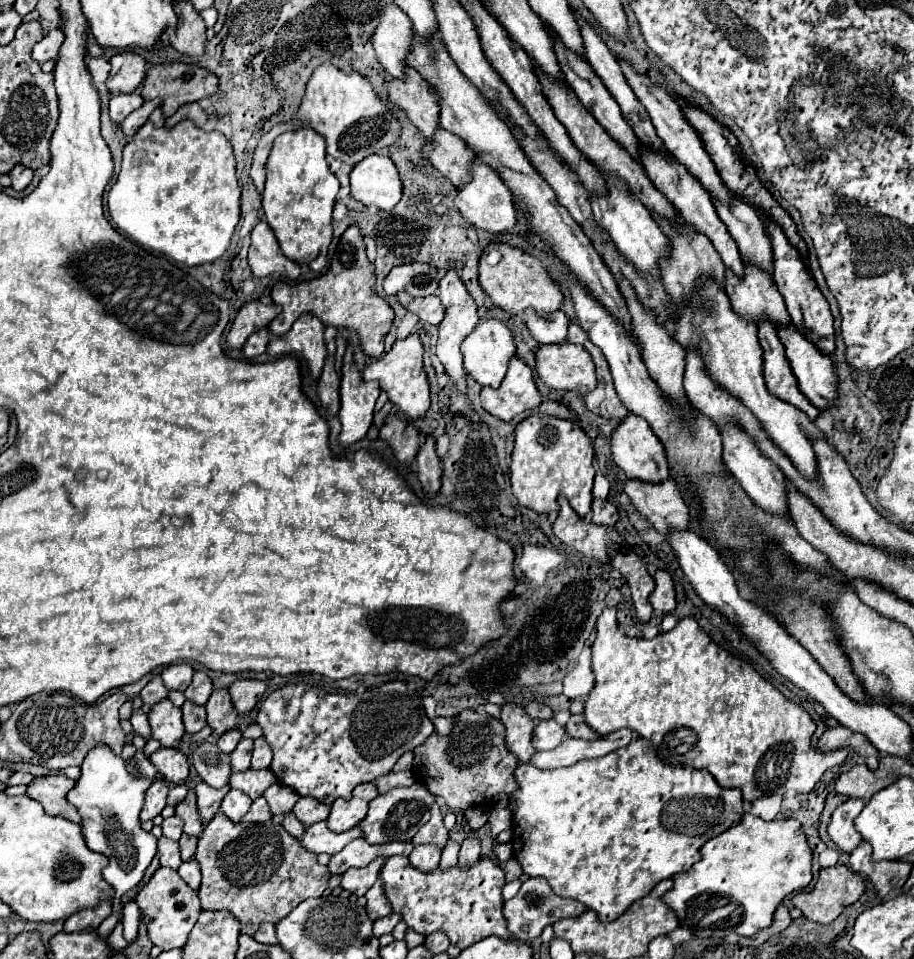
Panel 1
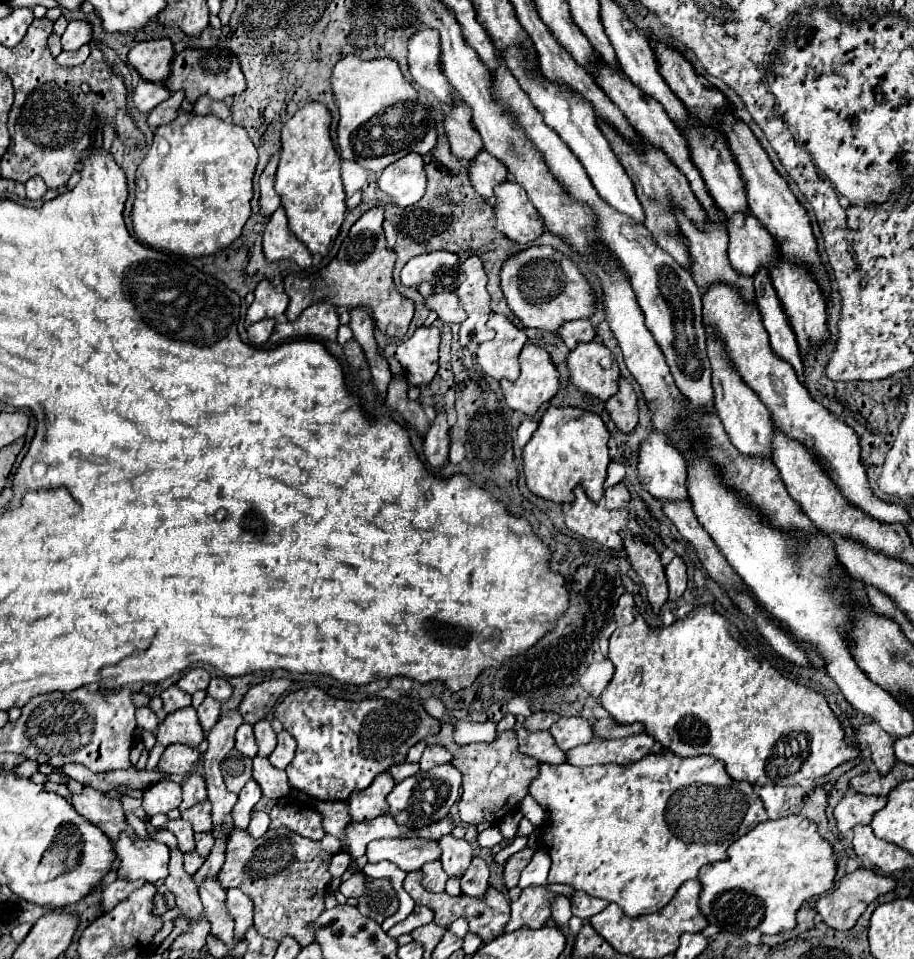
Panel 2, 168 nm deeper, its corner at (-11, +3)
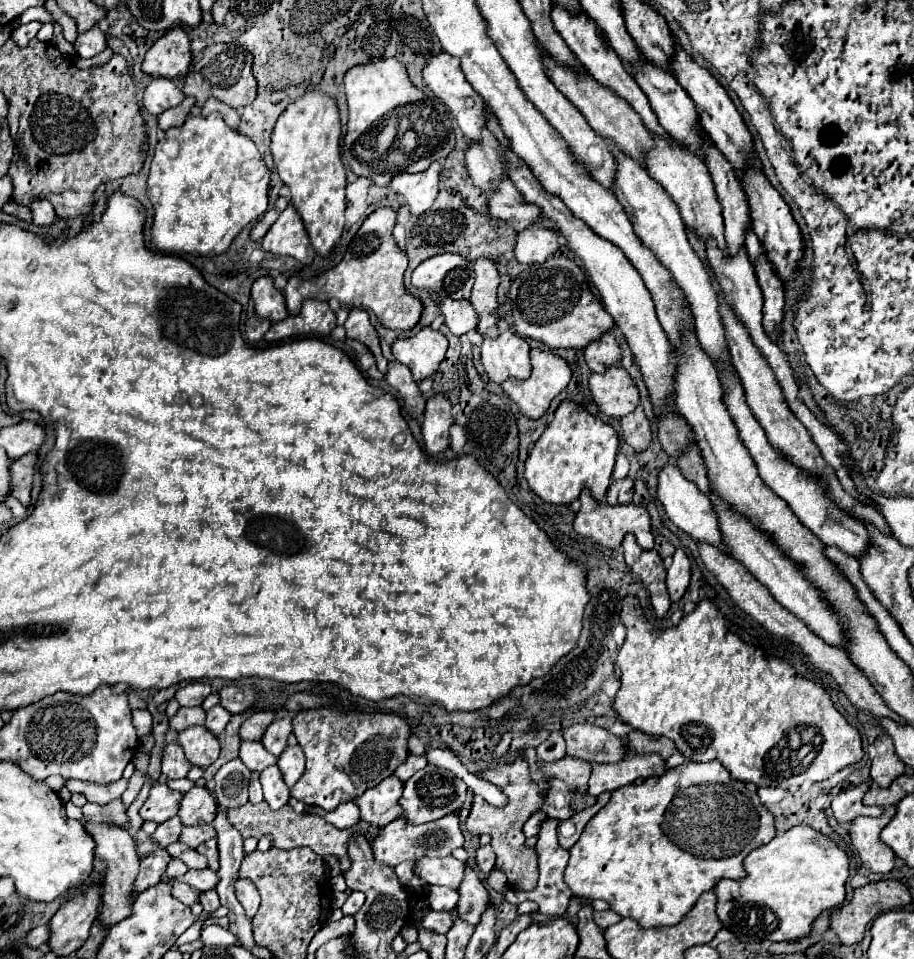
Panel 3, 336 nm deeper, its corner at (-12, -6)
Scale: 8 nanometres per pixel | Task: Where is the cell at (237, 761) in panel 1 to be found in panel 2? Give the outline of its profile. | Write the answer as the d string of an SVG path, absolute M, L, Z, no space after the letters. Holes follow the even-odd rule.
M261 719L255 725L255 739L259 745L259 755L261 757L269 757L277 745L277 733L271 729L271 721L269 719Z

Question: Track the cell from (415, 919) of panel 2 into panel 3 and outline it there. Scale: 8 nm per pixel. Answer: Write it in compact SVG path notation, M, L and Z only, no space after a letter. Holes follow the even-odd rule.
M430 910L430 912L426 912L422 916L418 926L424 928L424 930L430 930L430 932L446 934L450 930L450 924L452 924L452 920L450 920L448 912L434 912L434 910Z

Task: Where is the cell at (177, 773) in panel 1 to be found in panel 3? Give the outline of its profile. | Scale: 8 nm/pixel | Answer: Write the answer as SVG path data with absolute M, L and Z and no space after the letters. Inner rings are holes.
M176 742L168 744L164 750L164 756L162 756L162 774L170 780L180 780L180 778L188 776L190 768L192 768L192 764L186 760L182 748Z

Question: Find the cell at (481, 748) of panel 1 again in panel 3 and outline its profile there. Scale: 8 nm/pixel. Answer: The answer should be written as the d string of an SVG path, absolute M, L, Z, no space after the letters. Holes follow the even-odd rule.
M516 758L514 762L502 762L502 760L490 762L486 768L480 770L480 778L496 784L508 796L508 804L498 808L498 806L488 804L480 796L474 796L472 810L470 810L470 816L464 826L474 836L480 836L480 834L492 836L490 844L496 852L496 866L506 872L508 884L512 890L532 890L538 882L538 854L534 848L526 846L526 842L524 842L526 836L522 832L522 826L532 816L532 812L538 810L546 802L548 790L542 790L540 784L536 780L532 780L526 758Z

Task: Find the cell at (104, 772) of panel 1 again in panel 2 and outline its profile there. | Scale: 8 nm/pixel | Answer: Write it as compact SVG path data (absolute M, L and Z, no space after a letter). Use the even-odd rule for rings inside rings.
M121 833L119 841L115 843L115 851L121 859L121 867L117 871L119 877L131 881L145 879L149 883L165 879L169 863L167 845L157 843L153 839L127 837L125 833Z

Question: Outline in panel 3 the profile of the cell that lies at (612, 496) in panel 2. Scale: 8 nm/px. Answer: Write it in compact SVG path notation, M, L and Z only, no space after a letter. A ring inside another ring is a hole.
M624 478L624 480L618 480L618 482L610 484L610 488L606 492L606 502L608 504L630 504L632 494L634 494L632 480Z

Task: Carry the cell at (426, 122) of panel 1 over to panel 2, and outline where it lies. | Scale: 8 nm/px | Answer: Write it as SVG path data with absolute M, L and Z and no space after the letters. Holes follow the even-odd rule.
M455 101L455 105L451 107L451 115L447 115L445 119L445 133L449 137L451 143L451 151L453 155L457 155L457 159L469 163L469 159L473 159L473 155L477 155L477 151L483 151L483 141L477 135L477 129L471 123L473 111L469 111L469 107L461 101Z

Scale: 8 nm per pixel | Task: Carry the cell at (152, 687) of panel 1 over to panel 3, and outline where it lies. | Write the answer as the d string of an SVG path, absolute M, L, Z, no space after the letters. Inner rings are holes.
M198 706L198 708L180 708L172 718L170 718L170 728L180 732L182 728L194 726L194 724L204 724L206 712Z

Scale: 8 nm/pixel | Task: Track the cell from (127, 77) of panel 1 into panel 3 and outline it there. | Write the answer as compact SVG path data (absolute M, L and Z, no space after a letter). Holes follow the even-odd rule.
M178 26L158 38L144 56L142 72L154 78L180 78L190 66L190 40Z

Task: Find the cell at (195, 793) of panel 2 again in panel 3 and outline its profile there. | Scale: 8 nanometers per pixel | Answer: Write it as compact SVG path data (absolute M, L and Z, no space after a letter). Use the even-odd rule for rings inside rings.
M194 786L188 790L180 802L180 820L184 826L196 824L210 824L216 814L216 800L208 788Z

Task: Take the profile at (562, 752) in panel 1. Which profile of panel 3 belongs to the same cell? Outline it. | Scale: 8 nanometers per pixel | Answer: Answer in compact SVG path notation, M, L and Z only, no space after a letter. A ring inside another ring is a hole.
M634 754L614 764L594 764L588 792L598 796L606 790L616 790L620 786L632 784L636 778L660 776L664 772L666 768L660 754Z

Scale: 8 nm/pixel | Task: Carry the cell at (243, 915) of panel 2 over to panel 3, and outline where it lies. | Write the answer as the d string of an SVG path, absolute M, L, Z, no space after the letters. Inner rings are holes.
M236 880L234 888L236 888L236 898L238 898L238 902L240 902L240 904L244 906L244 910L246 910L246 916L254 918L256 912L258 912L258 906L260 906L258 890L254 888L254 884L250 884L250 880Z

